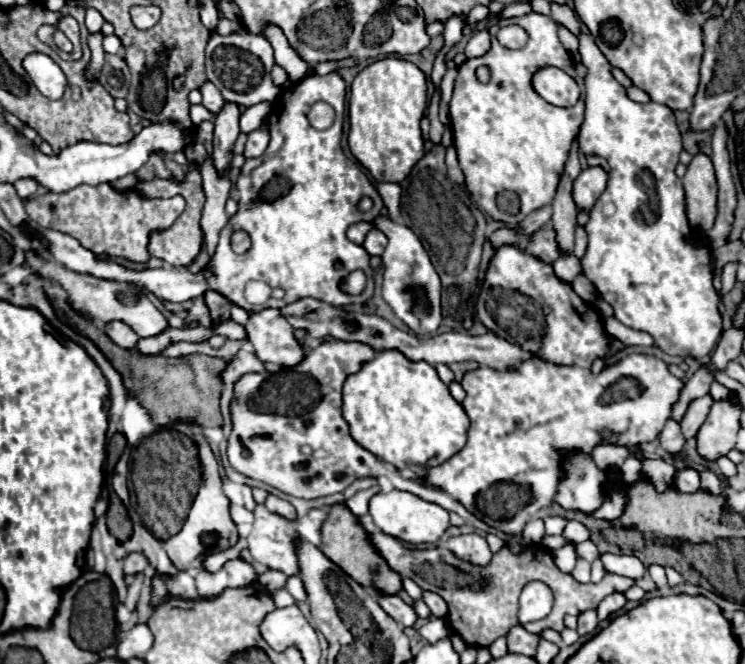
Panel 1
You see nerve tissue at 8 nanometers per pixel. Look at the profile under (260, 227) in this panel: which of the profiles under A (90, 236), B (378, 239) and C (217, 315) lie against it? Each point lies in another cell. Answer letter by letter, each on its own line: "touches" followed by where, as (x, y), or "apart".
A: touches (72, 237)
B: touches (365, 251)
C: touches (220, 294)

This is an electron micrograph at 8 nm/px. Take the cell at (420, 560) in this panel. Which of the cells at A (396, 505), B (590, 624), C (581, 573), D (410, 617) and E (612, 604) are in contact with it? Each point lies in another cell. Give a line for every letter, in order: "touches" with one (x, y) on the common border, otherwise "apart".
A: touches (392, 536)
B: touches (585, 610)
C: touches (579, 581)
D: apart
E: touches (608, 595)

